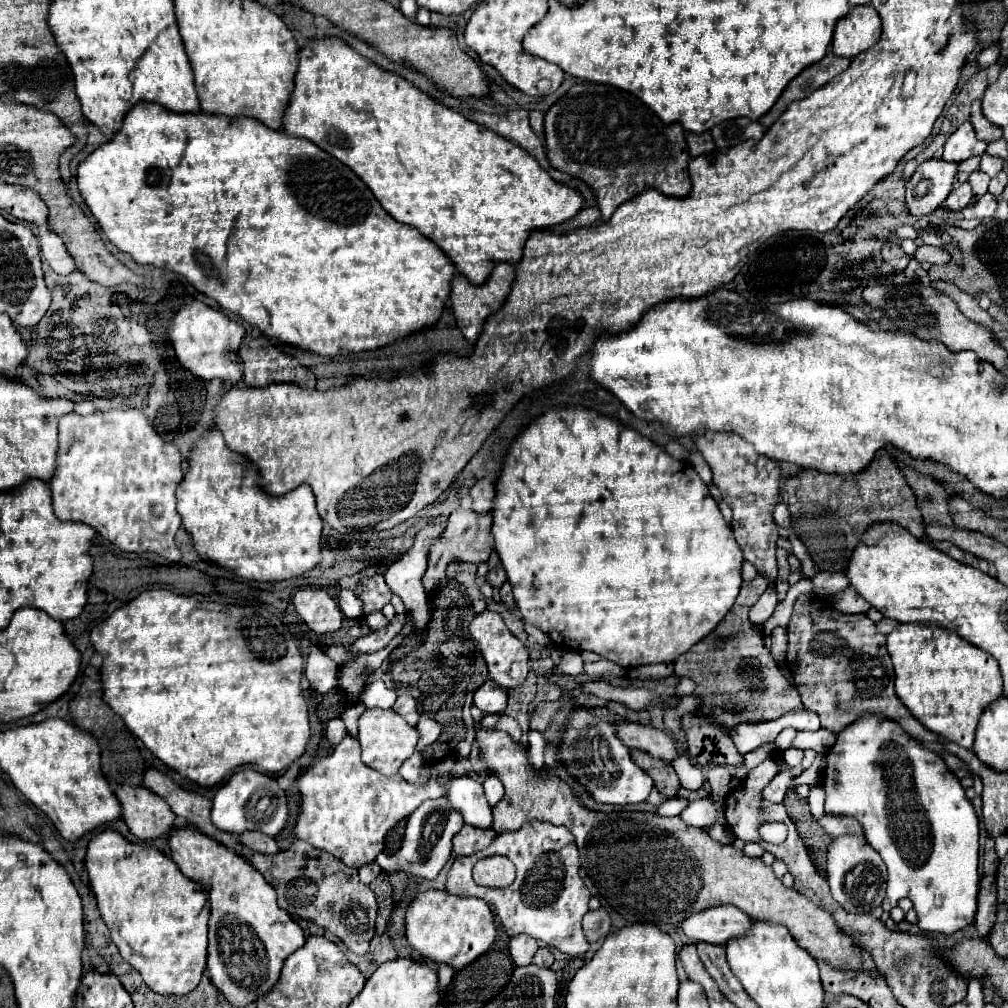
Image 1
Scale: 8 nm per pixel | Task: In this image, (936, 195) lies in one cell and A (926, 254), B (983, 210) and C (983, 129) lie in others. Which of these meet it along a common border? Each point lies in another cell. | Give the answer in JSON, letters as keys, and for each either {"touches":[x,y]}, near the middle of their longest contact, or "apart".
{"A":"apart","B":"apart","C":"apart"}

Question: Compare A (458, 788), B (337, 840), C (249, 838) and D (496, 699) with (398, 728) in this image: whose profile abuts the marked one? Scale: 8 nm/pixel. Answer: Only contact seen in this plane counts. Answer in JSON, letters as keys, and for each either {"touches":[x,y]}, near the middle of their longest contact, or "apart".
{"A":"apart","B":{"touches":[370,766]},"C":"apart","D":"apart"}

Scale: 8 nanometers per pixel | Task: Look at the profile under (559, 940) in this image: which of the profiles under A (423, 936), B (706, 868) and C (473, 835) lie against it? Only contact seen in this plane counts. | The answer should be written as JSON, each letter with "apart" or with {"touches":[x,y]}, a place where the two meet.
{"A":{"touches":[476,897]},"B":{"touches":[553,824]},"C":{"touches":[485,847]}}

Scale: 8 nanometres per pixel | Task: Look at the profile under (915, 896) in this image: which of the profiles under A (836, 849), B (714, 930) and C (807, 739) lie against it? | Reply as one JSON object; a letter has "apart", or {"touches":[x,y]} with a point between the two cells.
{"A":{"touches":[883,862]},"B":"apart","C":{"touches":[835,743]}}

